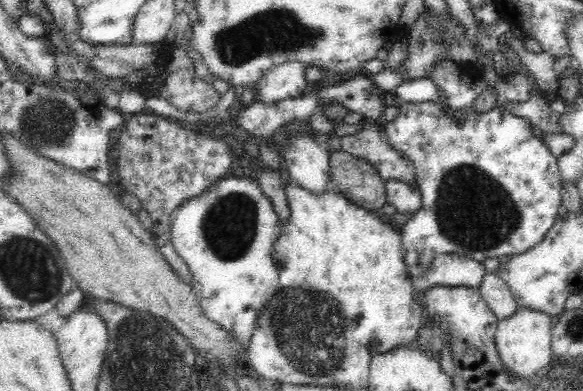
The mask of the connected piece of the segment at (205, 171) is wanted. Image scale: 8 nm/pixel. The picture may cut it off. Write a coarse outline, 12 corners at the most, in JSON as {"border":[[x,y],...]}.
{"border":[[128,115],[118,140],[122,188],[150,214],[176,275],[170,219],[234,161],[223,139],[160,115]]}

